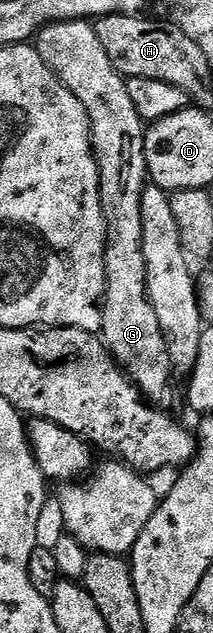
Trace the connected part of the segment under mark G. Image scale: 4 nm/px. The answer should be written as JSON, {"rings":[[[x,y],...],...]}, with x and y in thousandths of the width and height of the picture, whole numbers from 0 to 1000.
{"rings":[[[268,33],[216,39],[169,54],[169,76],[188,93],[207,93],[216,104],[291,126],[300,137],[319,137],[319,144],[338,144],[338,150],[376,156],[423,190],[423,226],[441,232],[441,250],[460,259],[469,314],[498,354],[498,468],[479,477],[469,531],[502,555],[592,588],[592,594],[667,616],[690,633],[746,643],[775,641],[775,633],[798,627],[808,585],[789,548],[770,548],[770,529],[751,523],[751,510],[732,504],[732,491],[714,485],[685,452],[657,352],[657,321],[695,291],[676,239],[690,199],[638,175],[638,163],[620,163],[620,150],[601,150],[596,123],[554,115],[526,93],[507,93],[507,81],[488,81],[488,73],[469,70],[469,55],[451,55],[423,33]]]}

